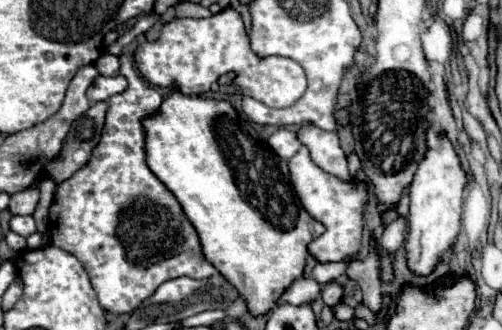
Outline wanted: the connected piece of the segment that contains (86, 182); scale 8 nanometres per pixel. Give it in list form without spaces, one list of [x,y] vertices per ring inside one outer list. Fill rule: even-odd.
[[[126,54],[120,56],[120,62],[120,74],[126,76],[128,88],[108,100],[110,108],[106,114],[104,134],[94,150],[94,156],[82,170],[68,178],[68,182],[62,182],[58,186],[48,214],[48,232],[52,244],[74,254],[82,262],[92,280],[92,288],[98,296],[100,306],[114,314],[136,310],[166,280],[174,280],[180,276],[208,278],[216,272],[214,266],[204,258],[200,238],[192,222],[186,218],[176,196],[162,182],[158,182],[158,178],[146,166],[144,130],[140,120],[158,110],[162,96],[154,88],[144,84]]]

